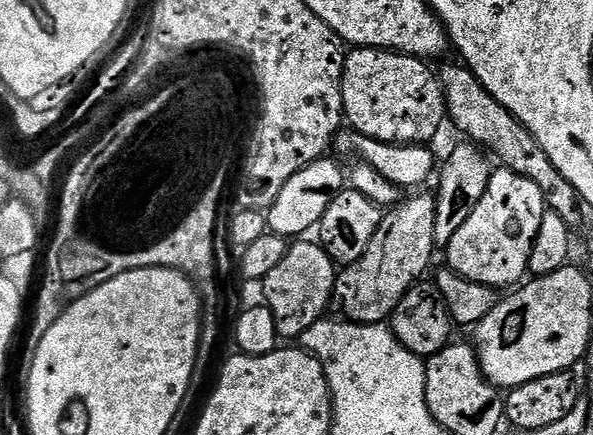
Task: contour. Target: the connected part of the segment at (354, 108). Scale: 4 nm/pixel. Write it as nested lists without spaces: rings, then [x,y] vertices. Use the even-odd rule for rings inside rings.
[[[363,47],[361,49],[354,49],[347,54],[346,68],[342,74],[342,96],[344,97],[344,119],[347,124],[350,123],[355,132],[366,136],[368,139],[378,139],[381,143],[421,143],[423,145],[429,144],[430,138],[437,133],[442,127],[442,119],[447,118],[446,113],[446,98],[442,96],[442,84],[439,76],[434,75],[429,71],[427,64],[421,59],[415,59],[412,55],[400,55],[392,51],[380,51],[373,47]]]

